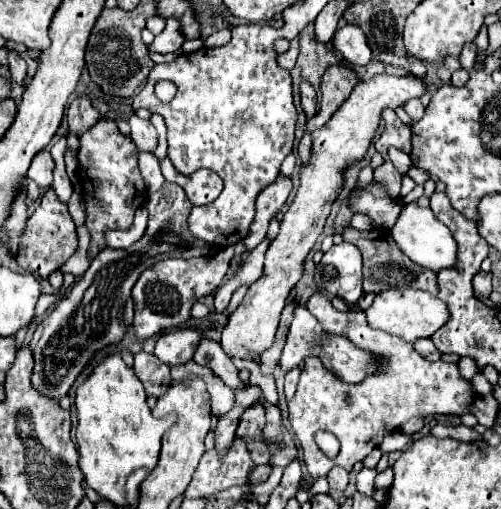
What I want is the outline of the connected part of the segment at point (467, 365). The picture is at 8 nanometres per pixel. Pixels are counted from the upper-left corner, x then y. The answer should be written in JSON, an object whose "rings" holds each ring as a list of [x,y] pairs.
{"rings":[[[464,356],[464,358],[460,358],[460,362],[458,362],[458,366],[460,366],[460,374],[462,374],[462,378],[474,378],[476,374],[478,374],[478,366],[474,364],[474,360],[470,360],[470,356]]]}

